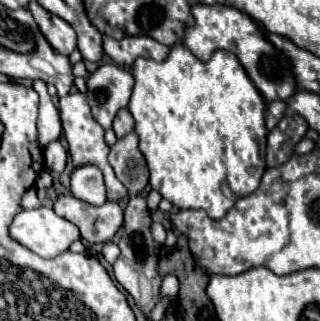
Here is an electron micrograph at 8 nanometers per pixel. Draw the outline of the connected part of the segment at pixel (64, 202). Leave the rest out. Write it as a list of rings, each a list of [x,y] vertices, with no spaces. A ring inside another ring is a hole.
[[[58,196],[54,210],[58,216],[64,216],[76,224],[88,244],[110,242],[124,220],[124,212],[118,202],[92,206],[74,196]]]

